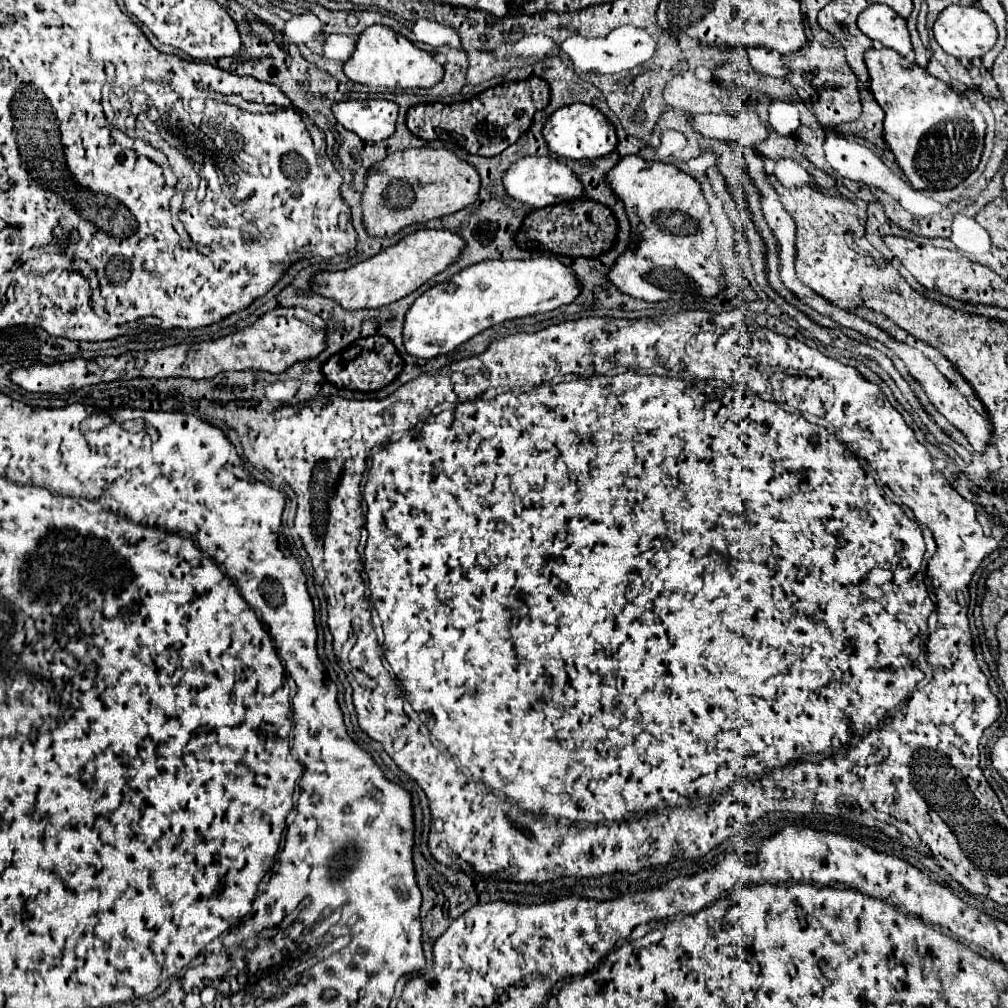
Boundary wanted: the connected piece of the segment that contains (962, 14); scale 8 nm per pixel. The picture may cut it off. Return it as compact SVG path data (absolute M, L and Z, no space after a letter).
M947 6L933 24L935 40L937 44L955 58L981 58L985 52L989 52L997 42L997 28L993 26L993 20L989 14L985 14L977 6Z

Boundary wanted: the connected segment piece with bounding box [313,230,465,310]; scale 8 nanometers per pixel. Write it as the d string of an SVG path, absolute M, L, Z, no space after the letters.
M417 230L415 234L405 236L395 246L389 246L377 256L367 258L347 270L319 272L313 278L313 292L333 298L347 310L381 308L411 294L427 280L441 274L447 266L461 258L463 248L465 240L451 230Z

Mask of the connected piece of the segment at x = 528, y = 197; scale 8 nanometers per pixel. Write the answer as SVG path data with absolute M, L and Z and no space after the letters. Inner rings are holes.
M523 156L519 158L503 176L505 190L511 198L529 204L531 208L545 208L567 200L577 200L583 196L583 184L579 176L563 162L551 156Z

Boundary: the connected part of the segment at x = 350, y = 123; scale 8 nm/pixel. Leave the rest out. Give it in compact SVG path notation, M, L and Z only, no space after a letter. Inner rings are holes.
M345 100L333 104L335 118L363 140L379 142L395 132L399 106L389 100Z

